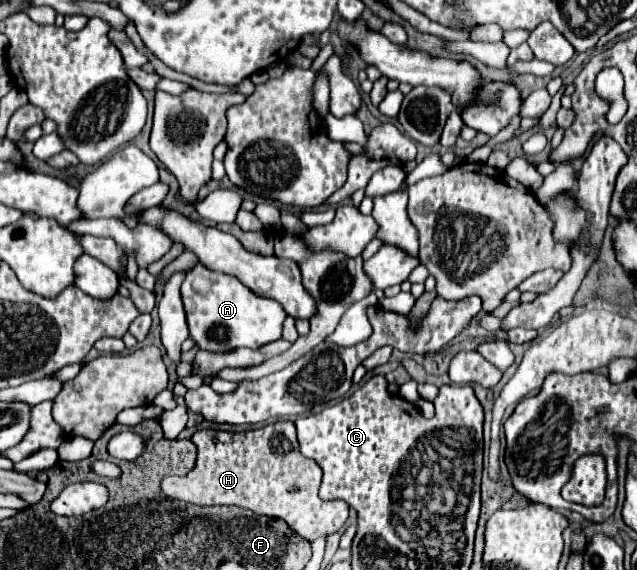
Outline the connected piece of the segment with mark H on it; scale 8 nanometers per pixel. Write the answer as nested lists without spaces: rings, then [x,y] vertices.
[[[277,420],[265,424],[261,428],[245,430],[245,432],[229,432],[229,430],[213,430],[203,428],[193,434],[193,444],[197,446],[197,464],[185,476],[167,476],[161,482],[163,494],[175,500],[199,504],[199,506],[241,506],[253,510],[255,514],[265,514],[273,518],[281,518],[289,524],[293,532],[303,536],[305,540],[315,540],[319,536],[329,536],[337,532],[345,520],[349,506],[343,500],[321,500],[319,484],[321,484],[321,468],[315,460],[303,458],[299,454],[295,424],[291,420]]]

